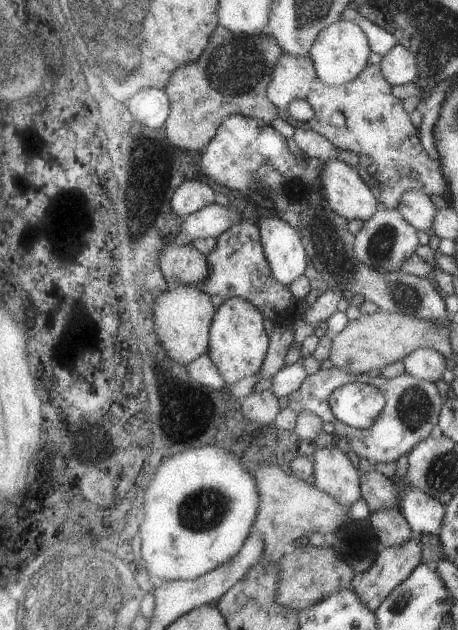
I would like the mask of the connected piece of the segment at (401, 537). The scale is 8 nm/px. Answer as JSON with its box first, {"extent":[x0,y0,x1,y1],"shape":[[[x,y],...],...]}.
{"extent":[369,506,415,548],"shape":[[[397,506],[377,510],[377,512],[370,513],[369,516],[373,528],[377,530],[377,536],[379,536],[383,548],[401,546],[401,544],[409,542],[415,535],[409,521]]]}

